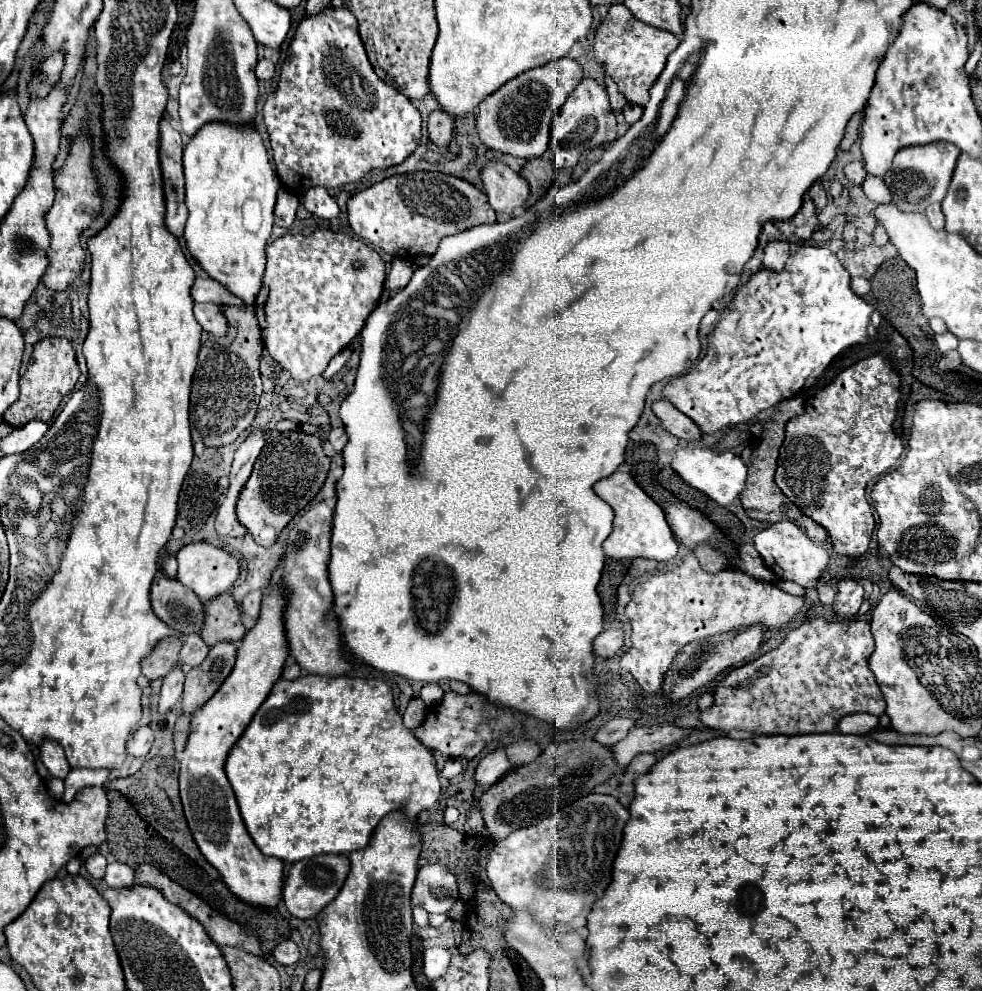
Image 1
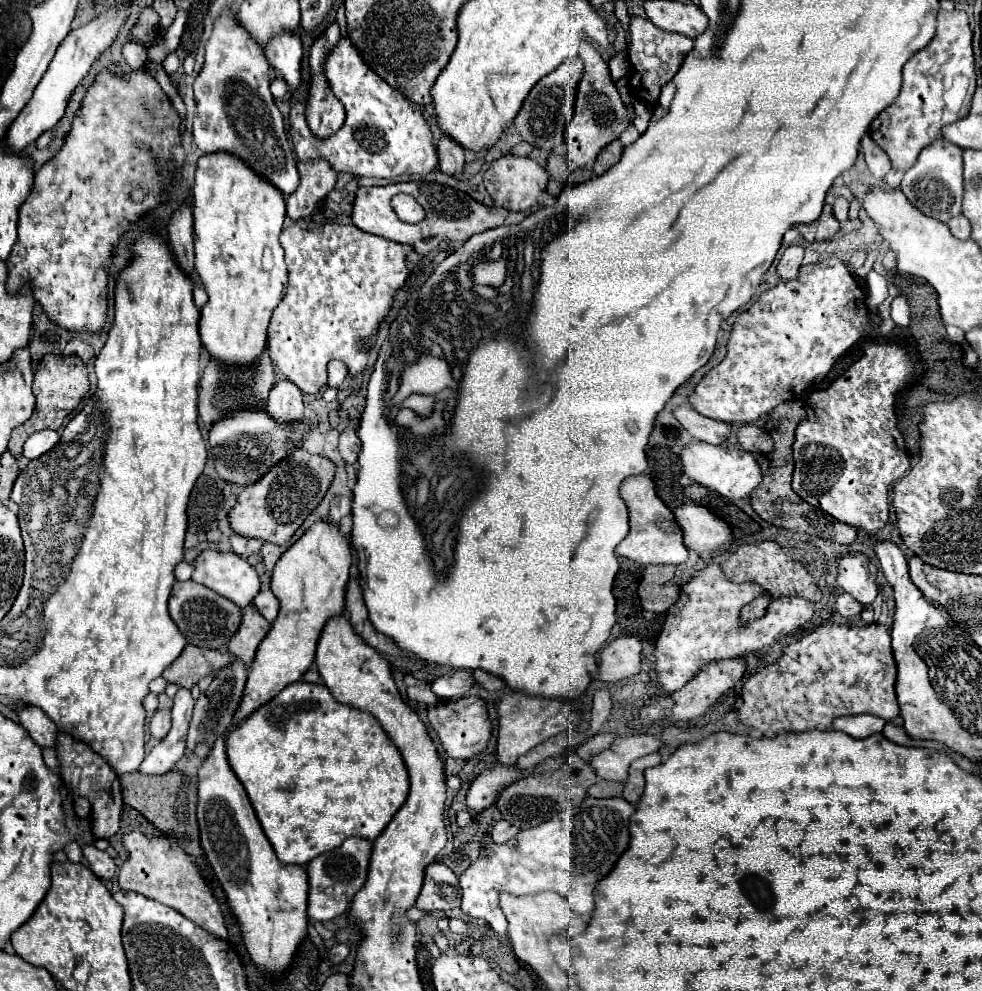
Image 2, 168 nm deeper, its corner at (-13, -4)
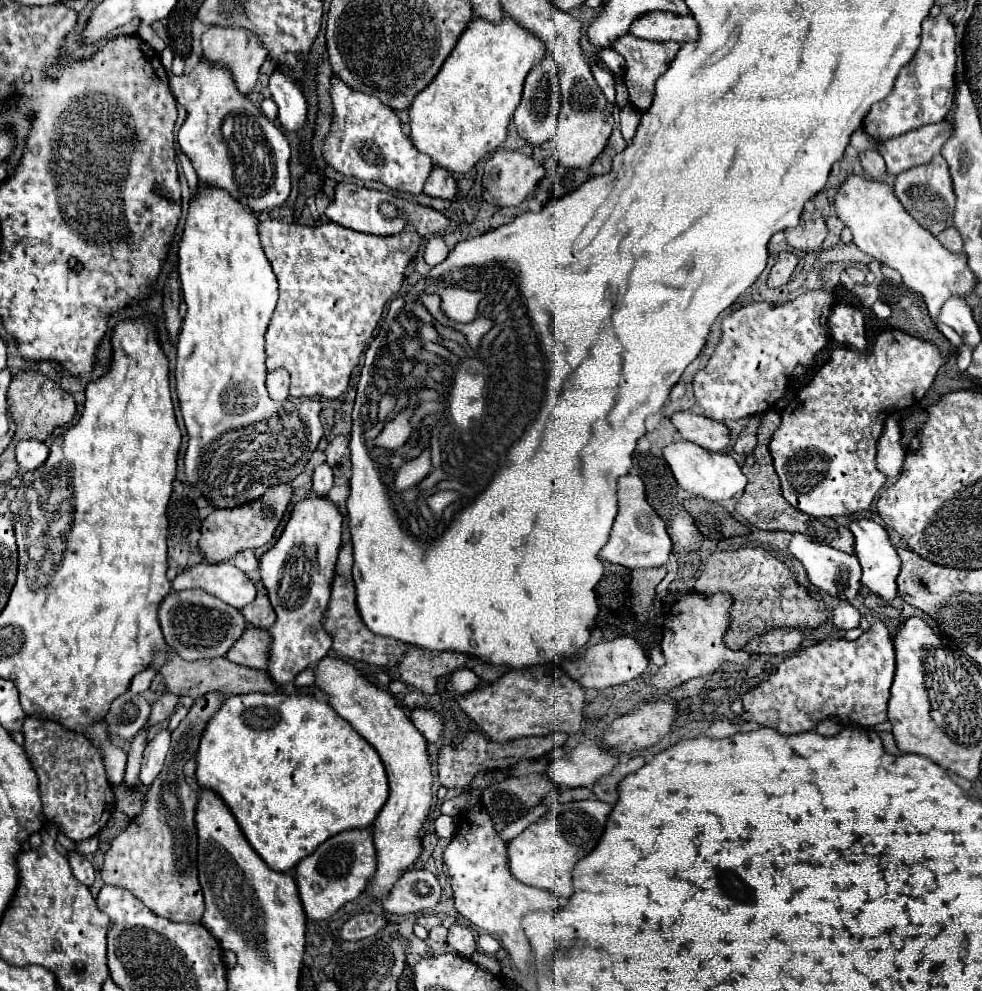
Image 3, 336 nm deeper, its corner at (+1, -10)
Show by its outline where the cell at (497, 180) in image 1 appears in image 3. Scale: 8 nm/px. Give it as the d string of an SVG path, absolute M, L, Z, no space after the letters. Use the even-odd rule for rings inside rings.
M498 149L484 165L484 201L498 207L514 207L520 205L526 197L532 195L540 179L544 177L544 165L536 161L532 155L524 155L514 149Z

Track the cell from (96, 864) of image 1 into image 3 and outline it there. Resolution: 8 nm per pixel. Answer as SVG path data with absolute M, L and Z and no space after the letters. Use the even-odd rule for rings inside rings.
M70 853L68 859L70 859L70 867L72 867L74 877L76 877L80 883L84 883L84 885L90 887L90 885L94 883L94 877L96 877L92 863L90 863L86 857L76 855L76 853Z

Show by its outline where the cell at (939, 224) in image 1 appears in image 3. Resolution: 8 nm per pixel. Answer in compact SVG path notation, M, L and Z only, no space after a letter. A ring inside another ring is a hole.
M948 227L944 229L940 235L938 235L938 241L952 253L964 253L964 241L960 237L960 233L954 229L954 227Z

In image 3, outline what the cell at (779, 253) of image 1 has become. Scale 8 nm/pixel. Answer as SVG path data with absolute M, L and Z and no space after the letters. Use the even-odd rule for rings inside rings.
M780 251L778 253L778 259L774 263L774 267L770 269L770 275L768 275L768 287L782 287L790 281L794 269L798 265L798 257L790 251Z

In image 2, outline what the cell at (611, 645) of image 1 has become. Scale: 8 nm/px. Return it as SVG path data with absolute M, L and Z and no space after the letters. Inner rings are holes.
M622 635L610 641L600 653L600 667L594 679L614 683L636 675L640 671L640 651L642 643L636 635Z

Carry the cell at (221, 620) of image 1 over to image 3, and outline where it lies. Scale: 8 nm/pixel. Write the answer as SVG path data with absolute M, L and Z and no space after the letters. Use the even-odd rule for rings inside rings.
M248 625L246 633L232 645L226 659L252 669L268 669L268 649L272 637L266 629L256 629Z

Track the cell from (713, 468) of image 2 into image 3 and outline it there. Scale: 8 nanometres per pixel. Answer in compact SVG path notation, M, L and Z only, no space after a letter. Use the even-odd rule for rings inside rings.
M676 441L670 443L668 447L662 449L662 455L666 459L666 463L670 465L678 485L698 497L704 497L708 501L724 501L724 499L732 499L734 495L742 493L746 487L746 477L740 469L740 465L726 453L712 453L706 451L702 447L698 447L696 443L690 441Z

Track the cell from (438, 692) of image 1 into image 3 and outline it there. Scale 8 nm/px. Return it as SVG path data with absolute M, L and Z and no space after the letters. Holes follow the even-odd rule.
M458 669L450 675L448 687L456 693L468 693L480 685L480 677L470 669Z

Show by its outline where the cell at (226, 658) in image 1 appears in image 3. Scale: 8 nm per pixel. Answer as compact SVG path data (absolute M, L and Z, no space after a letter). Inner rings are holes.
M206 693L196 699L188 715L180 721L178 729L172 733L172 745L164 763L162 773L144 793L142 809L132 819L132 823L112 841L110 849L104 853L102 881L106 885L116 885L128 889L136 895L148 909L170 921L196 923L204 913L204 897L198 883L198 835L196 835L196 803L198 793L192 791L182 775L184 763L196 755L202 729L206 721L222 705L220 693Z

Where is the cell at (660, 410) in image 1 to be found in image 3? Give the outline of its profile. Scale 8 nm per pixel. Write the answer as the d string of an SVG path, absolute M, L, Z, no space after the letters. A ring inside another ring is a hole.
M680 411L672 417L674 427L682 439L692 441L710 451L724 451L730 445L730 429L698 411Z

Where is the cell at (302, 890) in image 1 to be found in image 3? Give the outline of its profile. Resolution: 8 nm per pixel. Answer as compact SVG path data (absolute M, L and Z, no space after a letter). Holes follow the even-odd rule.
M374 825L368 829L352 829L346 833L336 833L330 841L318 845L318 849L300 861L296 867L296 883L300 889L300 899L304 911L310 919L328 919L344 903L354 901L364 893L366 885L376 873L376 847L374 847ZM318 887L320 891L316 891Z

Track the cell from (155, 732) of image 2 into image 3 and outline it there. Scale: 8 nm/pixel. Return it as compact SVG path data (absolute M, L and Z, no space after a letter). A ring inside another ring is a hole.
M164 693L164 695L152 705L152 713L150 713L148 725L154 727L154 725L166 721L166 719L174 713L174 709L176 709L176 705L178 705L178 699L180 699L180 697L174 695L174 693Z

